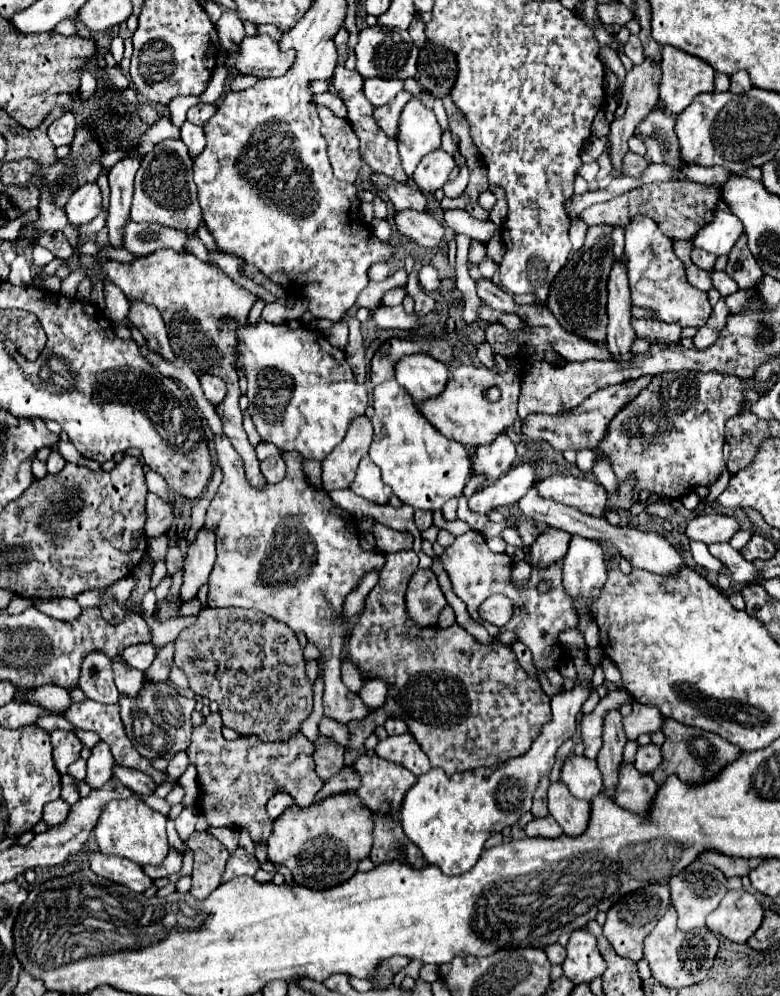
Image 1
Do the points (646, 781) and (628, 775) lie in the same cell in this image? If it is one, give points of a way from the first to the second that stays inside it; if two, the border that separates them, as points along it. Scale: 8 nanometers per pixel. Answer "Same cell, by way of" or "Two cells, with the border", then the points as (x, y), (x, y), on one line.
Same cell, by way of (636, 782)

